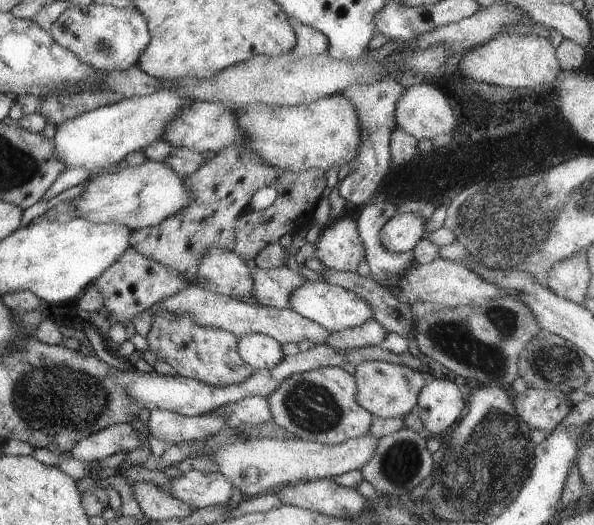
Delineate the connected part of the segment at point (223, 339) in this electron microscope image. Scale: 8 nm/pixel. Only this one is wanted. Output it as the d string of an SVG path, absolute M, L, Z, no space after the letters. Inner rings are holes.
M166 310L158 312L151 319L151 329L147 334L150 350L158 360L169 363L178 374L216 387L242 383L255 370L238 353L238 340L229 331L201 326L188 316L175 316Z

